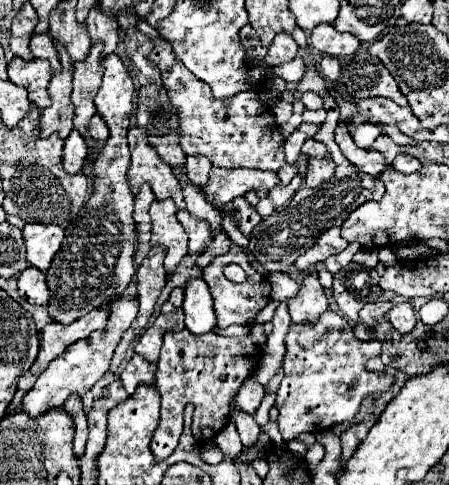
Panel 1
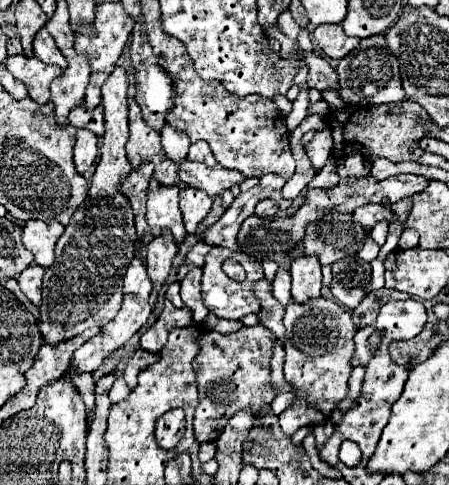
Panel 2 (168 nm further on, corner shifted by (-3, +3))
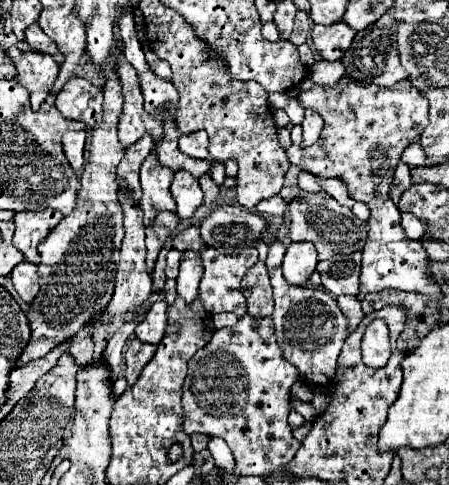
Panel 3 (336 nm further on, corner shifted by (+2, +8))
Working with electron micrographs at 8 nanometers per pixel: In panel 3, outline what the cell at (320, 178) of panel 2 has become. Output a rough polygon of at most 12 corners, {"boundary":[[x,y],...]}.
{"boundary":[[325,192],[289,202],[289,238],[319,260],[363,244],[367,224]]}

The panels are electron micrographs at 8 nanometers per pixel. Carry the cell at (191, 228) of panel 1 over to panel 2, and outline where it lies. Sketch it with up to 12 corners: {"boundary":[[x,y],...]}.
{"boundary":[[198,189],[180,191],[180,211],[190,235],[210,213],[212,199]]}

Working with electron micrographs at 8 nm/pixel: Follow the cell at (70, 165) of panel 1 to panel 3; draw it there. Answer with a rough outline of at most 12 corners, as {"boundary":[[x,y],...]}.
{"boundary":[[65,132],[63,152],[73,170],[83,166],[87,132]]}

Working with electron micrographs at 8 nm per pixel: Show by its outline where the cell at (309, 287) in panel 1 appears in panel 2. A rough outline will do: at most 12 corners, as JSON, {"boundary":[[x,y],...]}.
{"boundary":[[298,257],[290,267],[292,299],[322,295],[316,257]]}

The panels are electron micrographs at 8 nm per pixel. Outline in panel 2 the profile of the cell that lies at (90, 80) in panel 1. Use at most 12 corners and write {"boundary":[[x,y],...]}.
{"boundary":[[120,3],[96,7],[74,49],[92,73],[84,107],[100,105],[100,87],[132,31]]}

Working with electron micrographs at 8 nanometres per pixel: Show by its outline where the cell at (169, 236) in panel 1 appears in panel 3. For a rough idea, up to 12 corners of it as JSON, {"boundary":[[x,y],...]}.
{"boundary":[[155,154],[141,164],[141,210],[145,226],[157,212],[175,212],[173,170]]}

